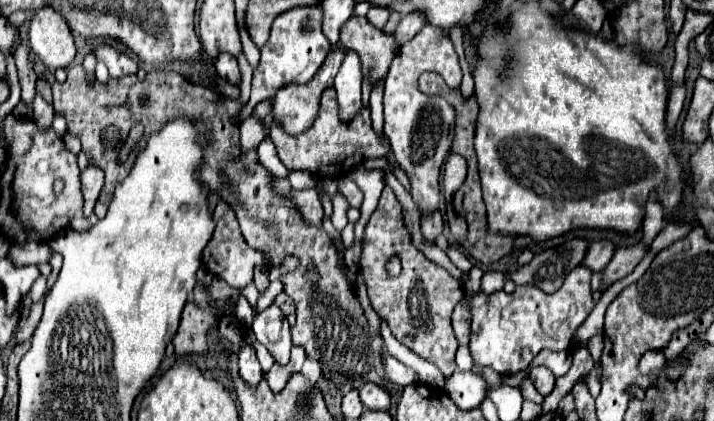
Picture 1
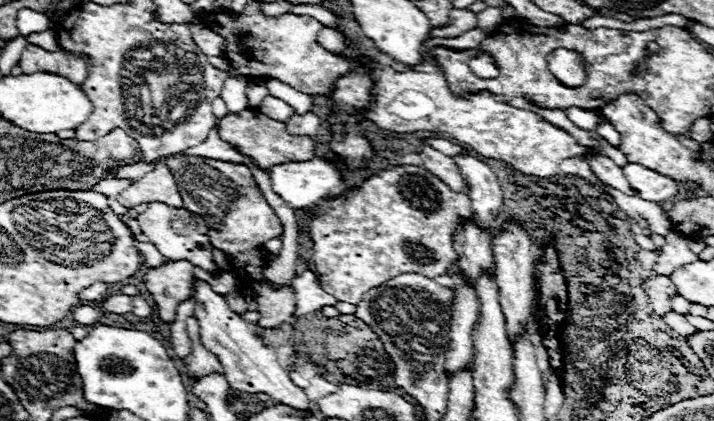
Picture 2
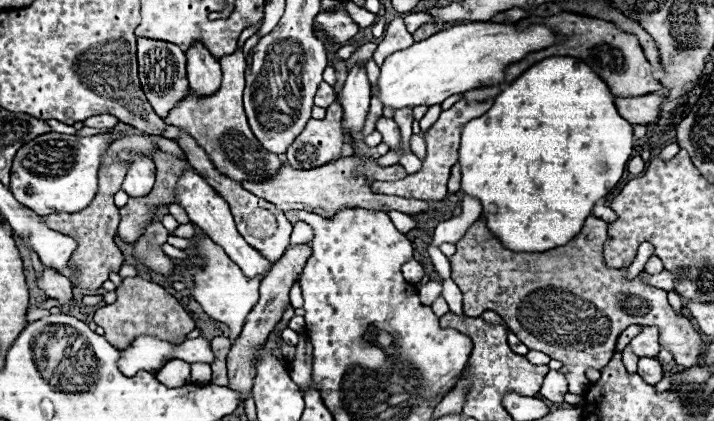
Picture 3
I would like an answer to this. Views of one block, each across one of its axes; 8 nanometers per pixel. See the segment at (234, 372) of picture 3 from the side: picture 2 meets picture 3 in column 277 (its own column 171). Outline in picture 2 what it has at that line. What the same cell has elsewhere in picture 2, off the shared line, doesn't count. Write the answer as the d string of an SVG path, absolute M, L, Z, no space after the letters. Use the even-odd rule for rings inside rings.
M186 260L166 262L160 268L148 270L144 284L154 298L158 318L164 324L172 324L176 320L178 304L192 296L192 280L194 280L192 270L194 266Z

